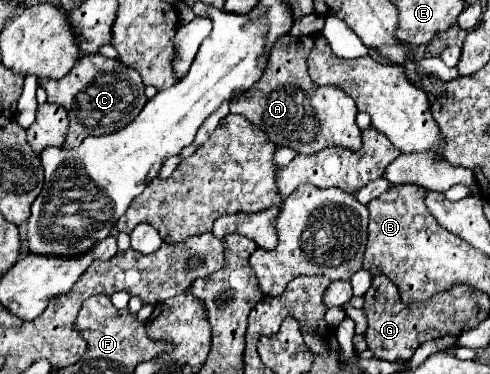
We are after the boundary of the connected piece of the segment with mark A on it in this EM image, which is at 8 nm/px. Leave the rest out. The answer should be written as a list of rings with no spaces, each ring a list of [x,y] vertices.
[[[291,34],[283,36],[279,40],[279,44],[275,44],[275,48],[271,50],[265,74],[259,80],[259,84],[255,84],[251,90],[247,90],[239,98],[231,100],[231,112],[245,116],[257,128],[265,130],[267,138],[273,144],[277,144],[277,146],[289,146],[295,152],[315,154],[321,148],[329,148],[329,146],[343,146],[343,148],[349,148],[349,150],[357,150],[363,144],[361,142],[361,130],[359,130],[359,126],[355,122],[357,106],[341,90],[337,90],[333,86],[315,86],[311,82],[305,60],[307,60],[307,54],[311,52],[313,46],[315,46],[313,36],[291,36]]]

